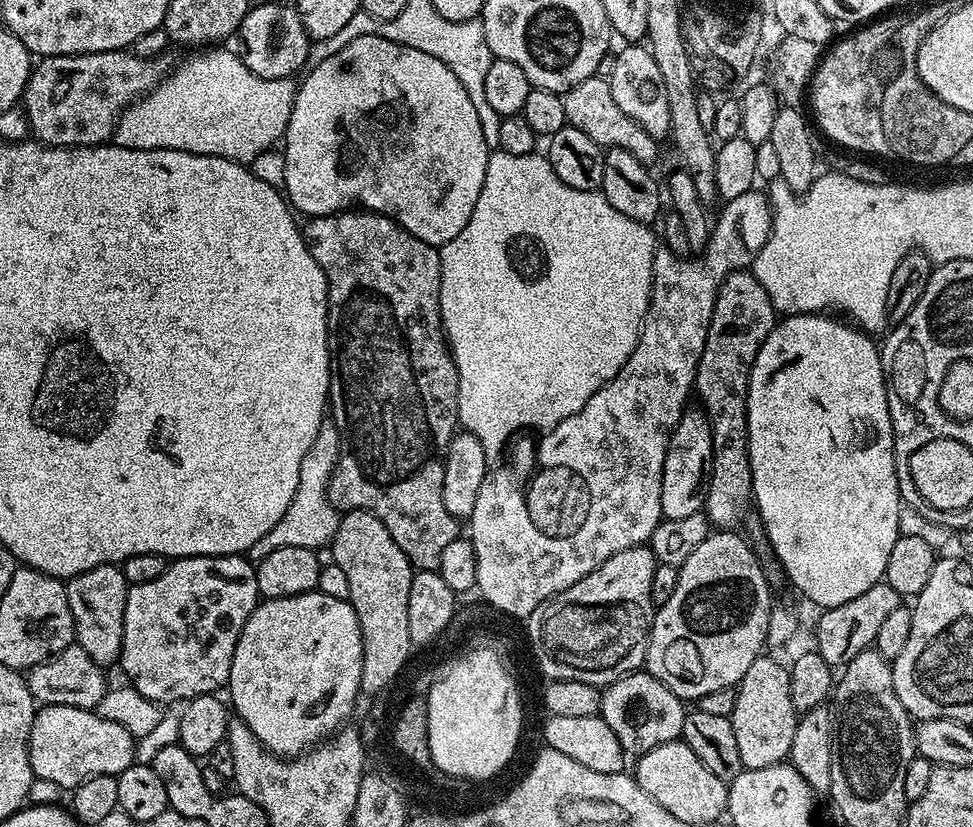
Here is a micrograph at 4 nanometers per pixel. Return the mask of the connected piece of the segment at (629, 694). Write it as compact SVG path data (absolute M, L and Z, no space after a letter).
M646 670L629 672L603 689L600 698L601 718L614 730L625 753L643 754L671 740L681 739L686 715L685 701L675 696L664 683Z

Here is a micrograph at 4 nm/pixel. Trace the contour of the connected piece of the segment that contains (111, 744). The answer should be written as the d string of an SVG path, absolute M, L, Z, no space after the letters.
M46 704L37 711L32 723L28 739L28 757L35 779L58 782L61 790L71 790L95 776L117 777L121 772L125 772L136 760L136 741L137 737L132 736L126 726L102 718L99 712L91 708Z

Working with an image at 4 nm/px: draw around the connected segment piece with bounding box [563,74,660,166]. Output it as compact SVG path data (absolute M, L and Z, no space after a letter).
M597 74L578 82L578 86L563 93L563 98L568 119L567 127L582 130L582 134L590 134L590 138L594 138L594 142L598 142L605 150L630 150L630 154L634 154L638 162L655 165L656 155L660 152L659 146L656 145L659 144L657 137L646 134L646 130L642 130L642 126L638 126L638 122L634 122L630 114L624 113L618 107L618 102L614 102L614 94L610 94L610 86L603 75Z

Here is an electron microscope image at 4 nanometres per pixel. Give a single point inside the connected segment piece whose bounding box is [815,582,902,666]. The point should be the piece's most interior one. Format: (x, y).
(843, 632)

